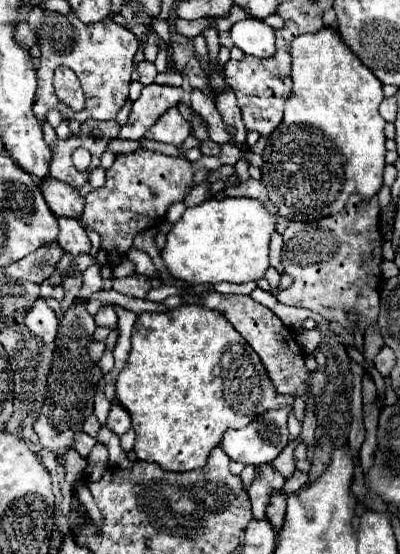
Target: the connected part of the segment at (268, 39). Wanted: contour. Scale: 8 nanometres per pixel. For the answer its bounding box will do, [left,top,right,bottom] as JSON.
[231,18,275,58]

